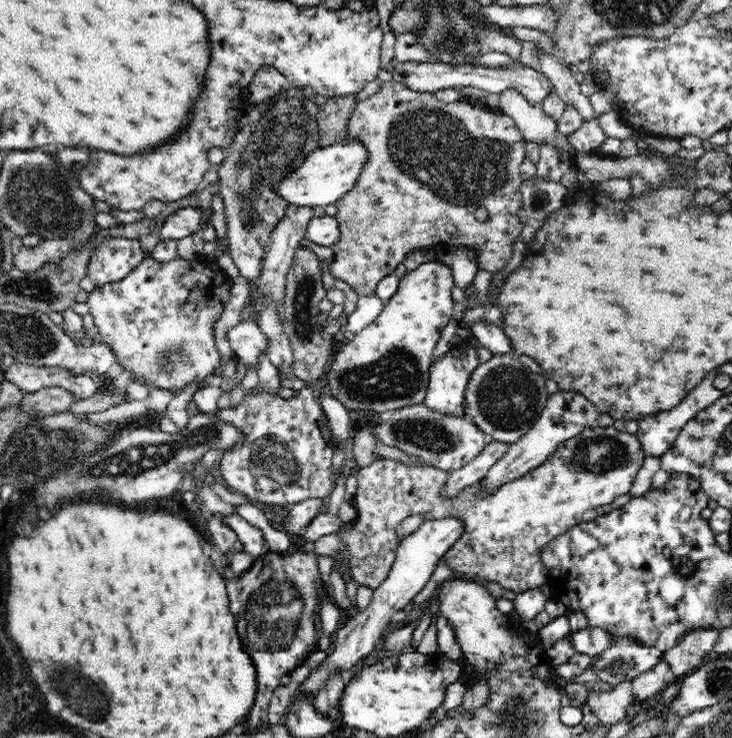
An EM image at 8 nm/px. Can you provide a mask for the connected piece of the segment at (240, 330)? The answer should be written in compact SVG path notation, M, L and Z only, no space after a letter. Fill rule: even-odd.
M240 322L227 332L226 337L234 354L247 366L257 368L258 358L267 356L268 341L266 335L260 332L258 325Z

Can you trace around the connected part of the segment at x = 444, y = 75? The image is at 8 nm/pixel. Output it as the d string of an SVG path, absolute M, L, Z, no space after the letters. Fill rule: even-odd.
M402 62L397 64L393 70L394 81L400 82L407 88L419 92L436 93L439 90L477 87L486 90L489 94L500 94L504 90L514 88L520 92L531 104L541 106L555 92L554 84L540 71L516 65L508 68L472 68L466 65L440 64L422 62Z

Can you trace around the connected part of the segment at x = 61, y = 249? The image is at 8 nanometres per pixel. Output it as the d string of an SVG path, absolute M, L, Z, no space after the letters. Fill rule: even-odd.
M44 239L34 248L28 248L23 244L18 250L18 254L14 255L13 264L24 272L35 271L45 264L59 263L71 252L73 252L73 248L66 239Z

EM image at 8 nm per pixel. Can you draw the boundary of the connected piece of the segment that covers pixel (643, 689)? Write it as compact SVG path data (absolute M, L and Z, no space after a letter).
M662 658L656 666L642 674L638 674L631 681L631 687L633 688L635 698L638 698L640 702L648 702L648 700L652 700L656 696L658 698L663 689L675 681L679 681L679 679Z

